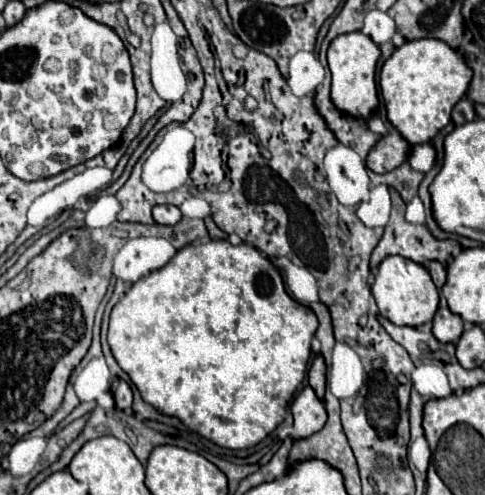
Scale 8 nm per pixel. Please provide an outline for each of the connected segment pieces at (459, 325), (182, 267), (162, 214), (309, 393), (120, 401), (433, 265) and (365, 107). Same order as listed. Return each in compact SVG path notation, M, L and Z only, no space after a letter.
M441 307L433 317L433 335L441 343L455 343L463 333L463 319Z
M211 239L203 245L187 245L187 247L179 249L177 255L165 267L151 271L149 275L145 275L137 283L133 283L133 287L119 299L119 303L111 311L107 341L109 341L111 353L113 353L115 361L119 363L119 367L129 375L133 385L139 389L143 401L149 403L151 407L155 407L157 413L177 417L191 431L203 435L205 439L213 441L219 447L247 449L247 447L253 447L259 441L263 441L285 419L287 405L293 399L301 381L305 379L307 363L311 357L311 339L317 331L317 325L319 323L317 323L313 309L307 305L301 305L287 293L285 281L283 281L279 269L265 255L261 255L253 245L249 245L249 243L231 245L225 239Z
M155 205L153 219L159 225L175 225L181 219L181 211L175 205Z
M309 385L295 397L291 405L291 413L295 419L293 439L301 439L317 433L319 429L323 429L327 421L325 403L315 395L315 391Z
M121 381L119 383L119 387L115 389L115 401L117 401L117 407L119 409L131 409L131 403L133 403L133 397L131 397L131 387L125 383L125 381Z
M429 261L427 269L429 269L429 273L433 277L433 283L437 285L437 289L441 289L445 285L445 267L439 261Z
M361 31L345 33L341 37L335 37L327 51L329 69L333 75L331 83L331 97L337 109L345 113L353 113L353 117L369 117L369 113L377 107L377 85L375 85L375 65L381 57L379 47L373 43L371 37L367 37Z

